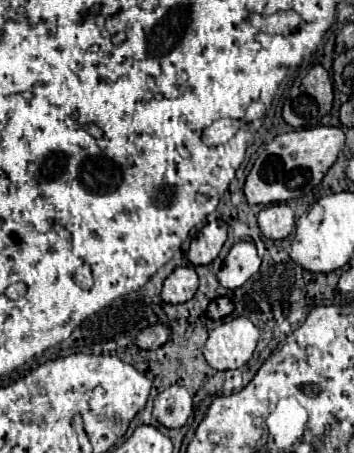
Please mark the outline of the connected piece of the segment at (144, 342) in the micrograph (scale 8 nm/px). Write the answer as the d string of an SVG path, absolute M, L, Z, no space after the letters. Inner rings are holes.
M150 325L146 329L142 329L136 337L136 345L140 349L160 349L170 337L168 327L164 325Z

